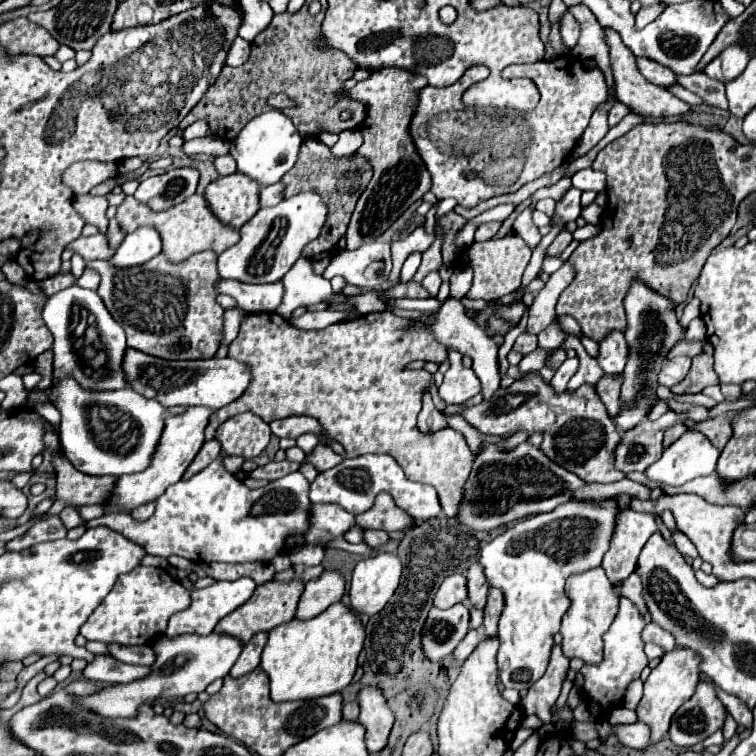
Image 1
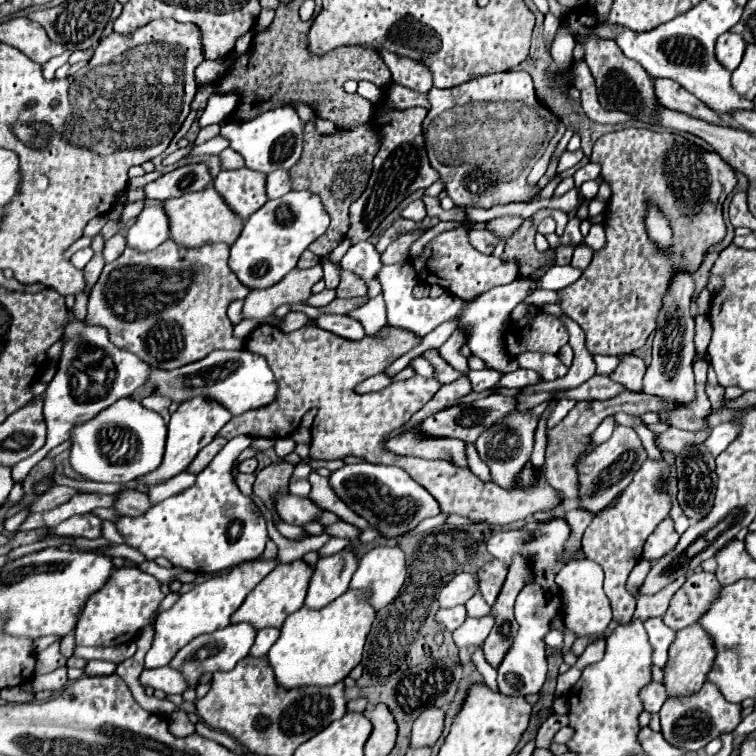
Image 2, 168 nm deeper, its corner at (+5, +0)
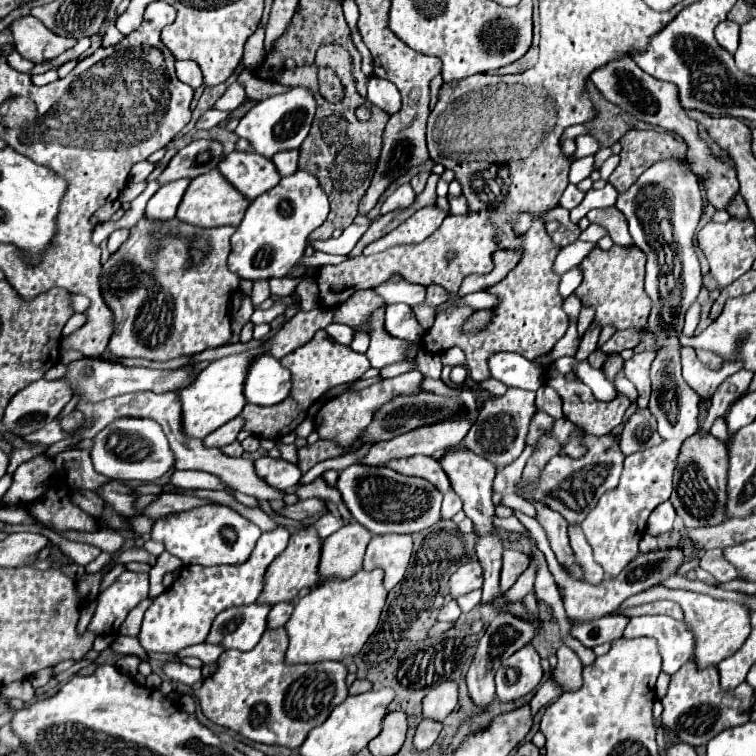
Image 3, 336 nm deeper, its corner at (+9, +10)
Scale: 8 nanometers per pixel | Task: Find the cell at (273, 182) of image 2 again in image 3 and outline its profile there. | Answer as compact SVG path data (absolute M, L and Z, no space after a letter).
M290 149L290 151L280 151L276 153L276 157L272 157L274 165L278 167L278 173L282 177L292 175L298 169L298 149Z

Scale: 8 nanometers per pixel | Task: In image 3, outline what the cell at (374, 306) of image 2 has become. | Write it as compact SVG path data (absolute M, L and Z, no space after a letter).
M380 309L380 317L376 317L376 321L372 321L372 325L376 325L376 333L372 333L370 337L370 349L366 351L366 357L370 361L370 367L374 369L382 369L390 363L398 363L406 359L406 351L408 347L416 347L420 349L420 341L416 343L406 343L406 341L394 341L394 337L388 337L388 333L384 333L382 329L382 313L384 309Z

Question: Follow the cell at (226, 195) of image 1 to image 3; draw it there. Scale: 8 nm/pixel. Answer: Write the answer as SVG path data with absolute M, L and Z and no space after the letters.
M232 151L220 161L218 169L248 199L256 199L282 179L272 159L254 151Z

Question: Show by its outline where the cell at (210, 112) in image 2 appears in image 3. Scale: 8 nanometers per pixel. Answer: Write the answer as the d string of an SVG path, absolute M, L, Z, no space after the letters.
M292 87L286 93L272 95L264 101L260 101L256 107L252 107L236 127L236 135L250 141L252 149L256 153L262 153L264 157L272 157L278 151L286 149L298 149L302 141L306 139L312 119L316 113L316 101L310 89L306 87Z

